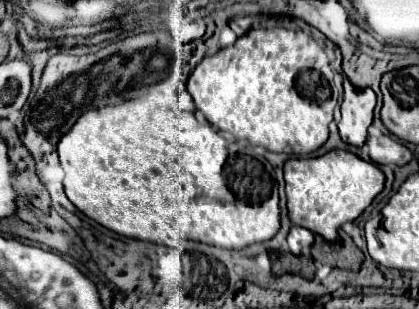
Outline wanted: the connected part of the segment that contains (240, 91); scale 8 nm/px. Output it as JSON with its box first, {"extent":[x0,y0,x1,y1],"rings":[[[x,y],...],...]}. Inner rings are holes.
{"extent":[187,28,339,154],"rings":[[[251,28],[233,46],[203,58],[191,72],[187,90],[195,108],[213,128],[229,132],[237,140],[247,140],[253,146],[285,154],[309,154],[327,140],[327,126],[333,120],[339,96],[325,50],[305,32],[285,28]]]}

